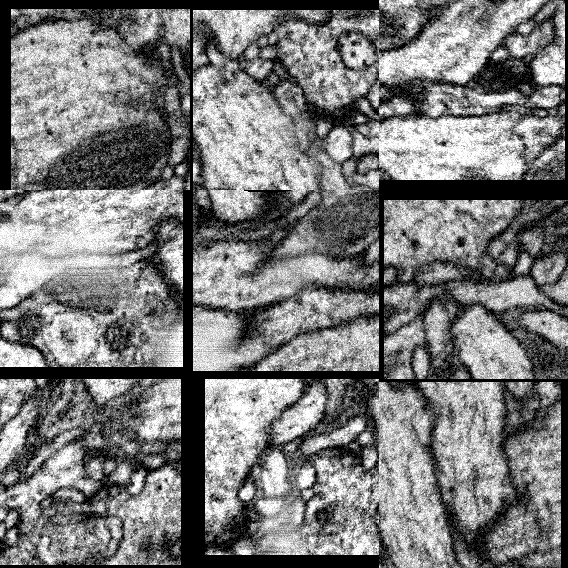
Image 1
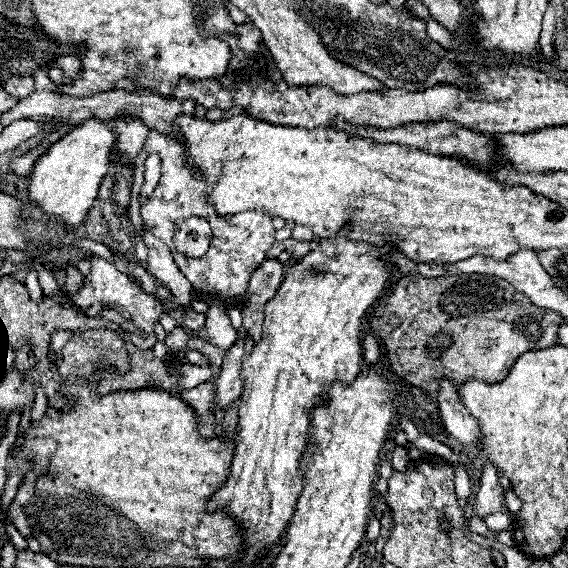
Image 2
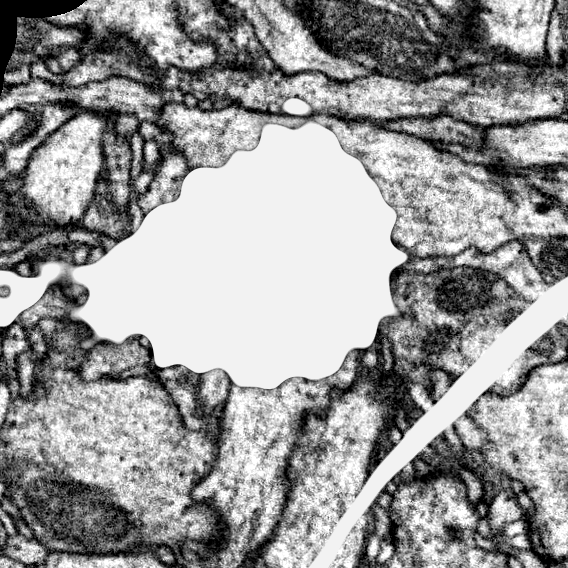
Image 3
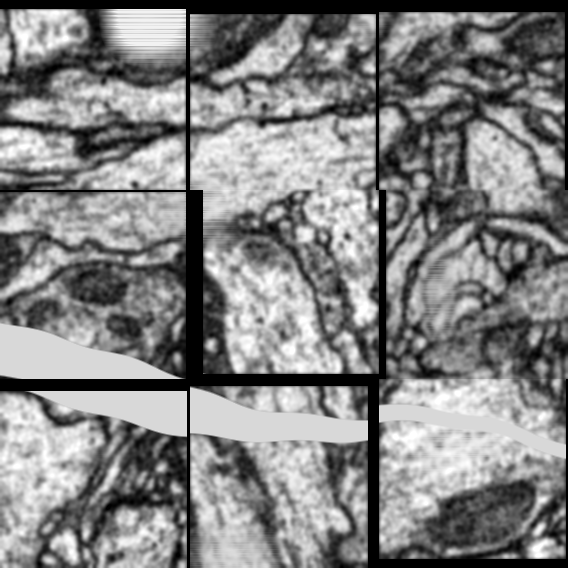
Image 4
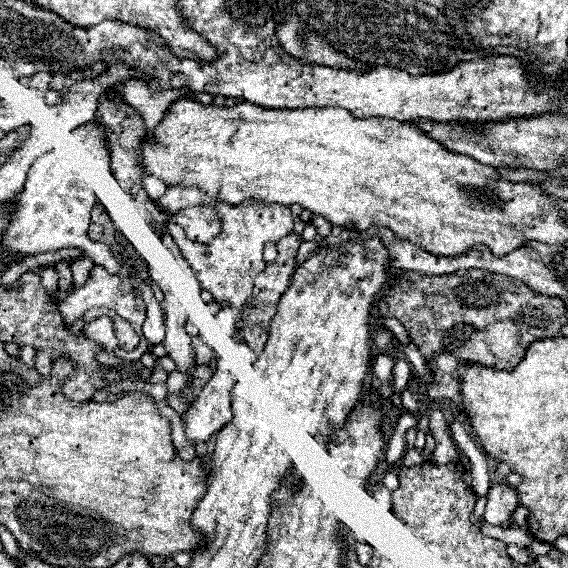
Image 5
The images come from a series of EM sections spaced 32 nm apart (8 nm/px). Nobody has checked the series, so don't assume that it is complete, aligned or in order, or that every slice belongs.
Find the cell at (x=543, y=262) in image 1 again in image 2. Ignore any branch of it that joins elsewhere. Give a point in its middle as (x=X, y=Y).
(x=21, y=87)

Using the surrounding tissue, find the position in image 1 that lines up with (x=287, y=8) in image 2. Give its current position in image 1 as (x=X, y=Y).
(x=469, y=12)

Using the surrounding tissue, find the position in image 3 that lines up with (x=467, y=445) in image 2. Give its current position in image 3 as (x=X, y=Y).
(x=482, y=456)

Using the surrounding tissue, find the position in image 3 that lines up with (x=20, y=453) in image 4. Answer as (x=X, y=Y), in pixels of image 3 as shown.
(x=547, y=423)

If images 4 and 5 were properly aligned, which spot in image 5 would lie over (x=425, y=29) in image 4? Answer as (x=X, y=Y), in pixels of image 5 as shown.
(x=152, y=22)

